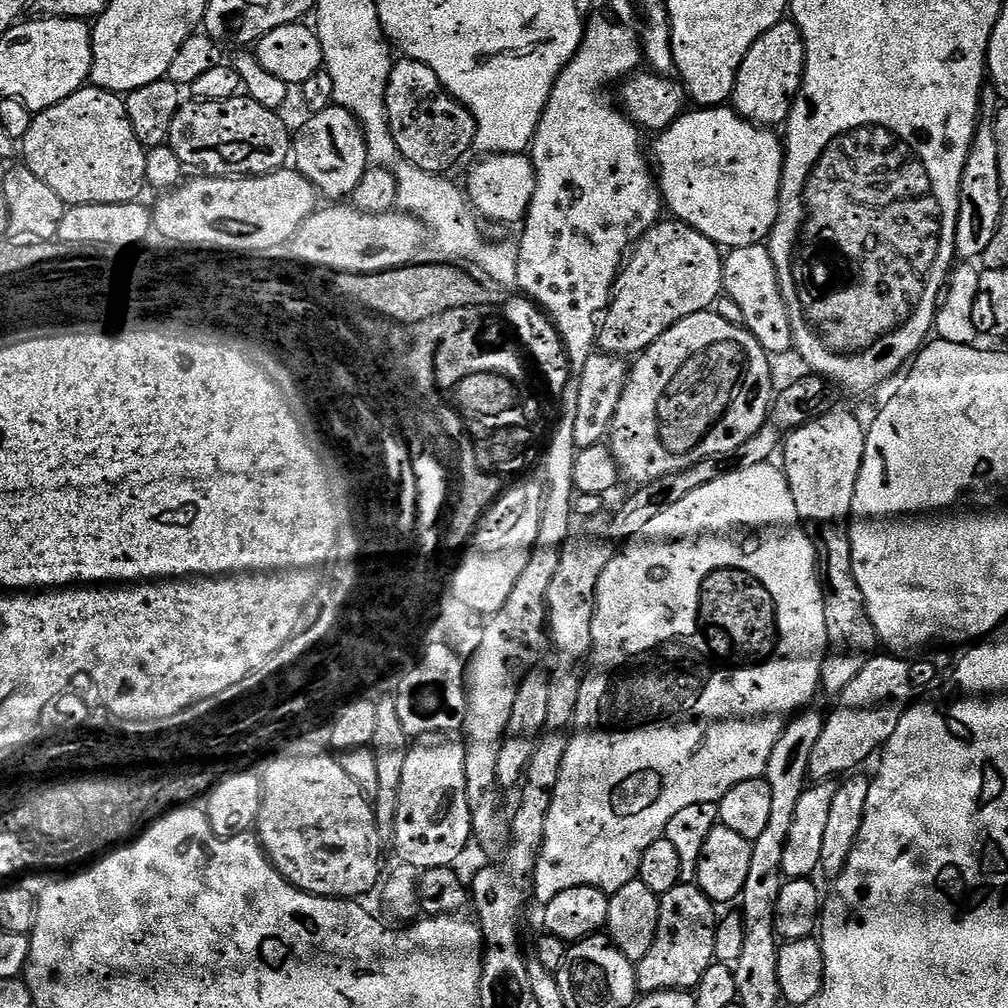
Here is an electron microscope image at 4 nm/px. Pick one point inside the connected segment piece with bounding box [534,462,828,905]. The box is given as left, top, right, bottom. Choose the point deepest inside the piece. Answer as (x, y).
(709, 634)

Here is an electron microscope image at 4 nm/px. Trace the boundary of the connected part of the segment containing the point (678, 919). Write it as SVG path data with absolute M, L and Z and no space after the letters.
M676 884L660 897L658 926L650 950L636 964L636 986L641 993L679 992L695 989L697 982L716 960L714 938L717 905L696 884Z

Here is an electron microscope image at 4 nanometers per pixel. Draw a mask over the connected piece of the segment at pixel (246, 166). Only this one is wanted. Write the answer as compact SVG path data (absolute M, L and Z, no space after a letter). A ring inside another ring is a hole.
M237 94L226 98L222 102L210 102L209 100L196 100L195 102L181 103L180 109L174 114L174 122L170 122L170 134L168 135L167 147L174 150L174 154L178 154L181 164L187 166L192 170L199 170L203 175L206 176L264 176L268 172L278 172L285 167L284 164L289 163L290 160L290 131L283 125L283 122L277 116L275 111L268 109L264 105L260 105L254 101L247 94Z

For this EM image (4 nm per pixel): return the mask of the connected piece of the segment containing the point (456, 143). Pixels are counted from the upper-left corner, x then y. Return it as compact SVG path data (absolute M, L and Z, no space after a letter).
M402 58L389 74L385 110L398 156L432 175L445 175L476 140L476 120L460 101L447 95L437 75L424 63Z

